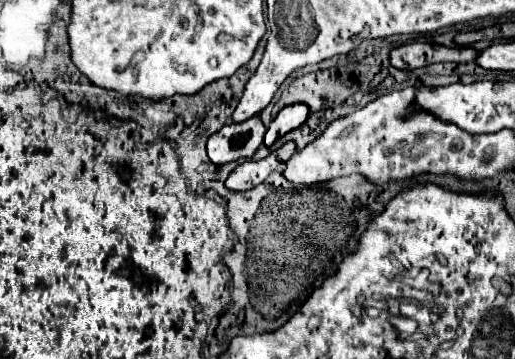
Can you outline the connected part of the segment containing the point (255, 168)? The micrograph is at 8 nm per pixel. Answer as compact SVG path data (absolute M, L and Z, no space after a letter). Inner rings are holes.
M287 141L283 147L271 151L265 159L261 161L245 161L237 165L231 175L227 177L225 185L233 191L247 191L253 189L255 185L263 183L277 167L281 167L293 153L297 151L297 145L293 141Z

